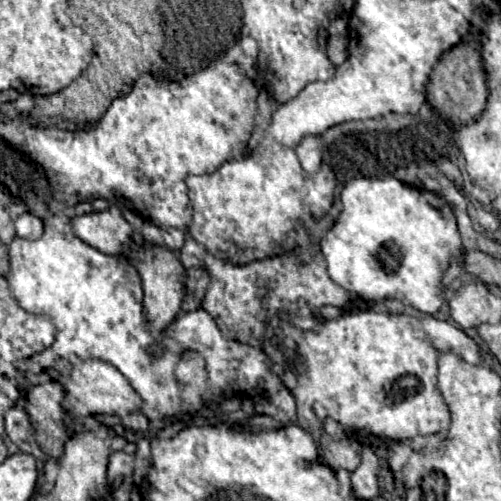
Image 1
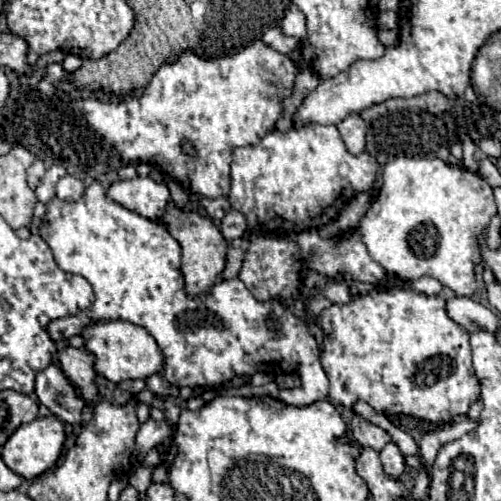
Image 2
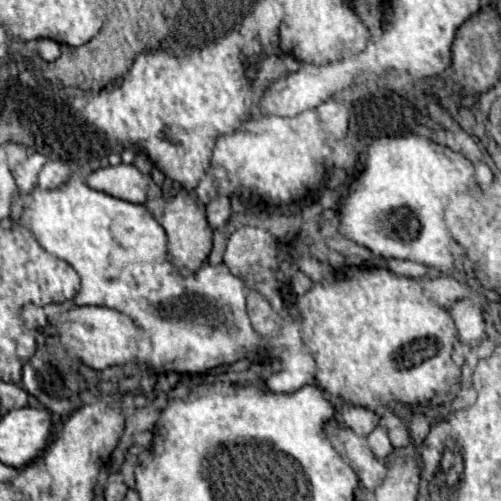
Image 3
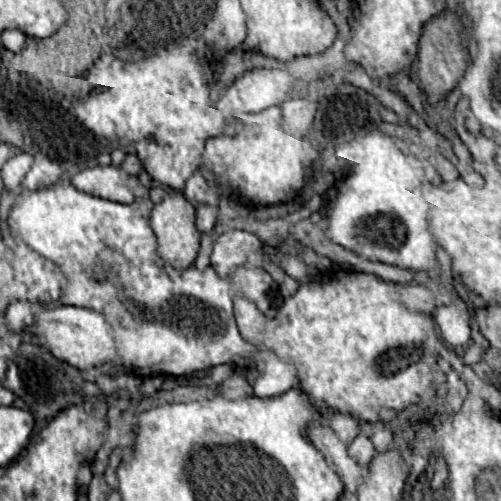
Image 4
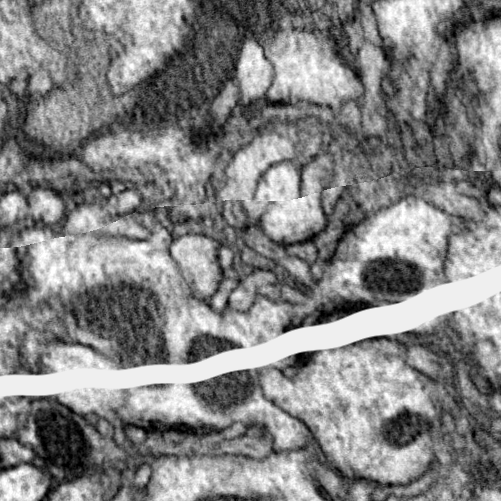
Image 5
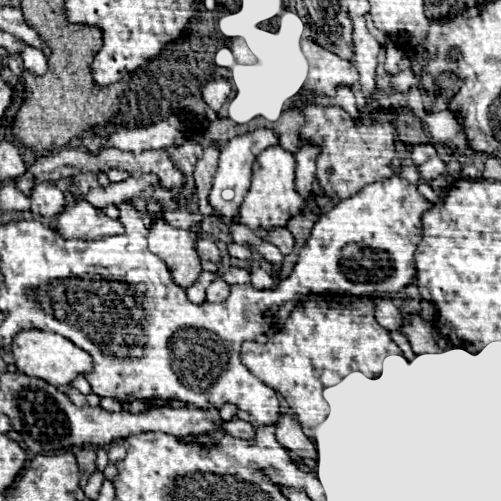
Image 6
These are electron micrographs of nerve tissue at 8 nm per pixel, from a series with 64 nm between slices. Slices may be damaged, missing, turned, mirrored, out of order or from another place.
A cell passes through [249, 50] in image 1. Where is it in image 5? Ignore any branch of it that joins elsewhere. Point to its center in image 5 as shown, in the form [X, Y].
[255, 76]

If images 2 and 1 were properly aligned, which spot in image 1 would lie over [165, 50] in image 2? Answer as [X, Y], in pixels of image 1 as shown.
[118, 83]

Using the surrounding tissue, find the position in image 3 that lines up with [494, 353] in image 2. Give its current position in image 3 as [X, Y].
[481, 332]

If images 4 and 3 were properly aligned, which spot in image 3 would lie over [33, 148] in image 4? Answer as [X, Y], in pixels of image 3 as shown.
[44, 149]

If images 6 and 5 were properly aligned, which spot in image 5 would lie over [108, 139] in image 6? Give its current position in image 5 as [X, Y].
[112, 150]

